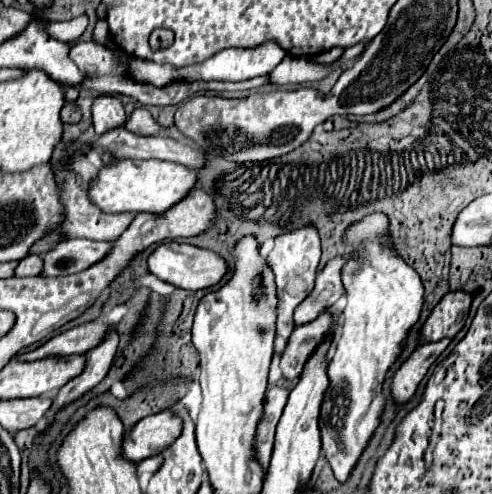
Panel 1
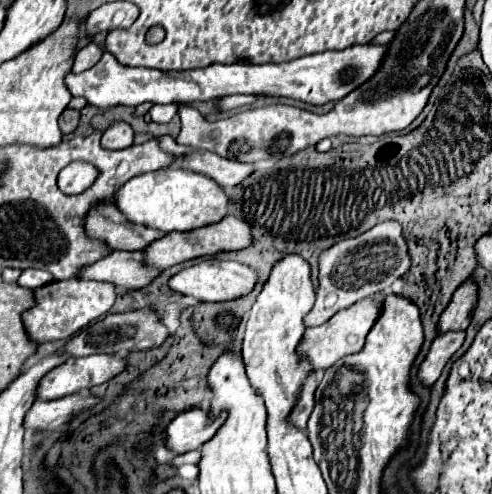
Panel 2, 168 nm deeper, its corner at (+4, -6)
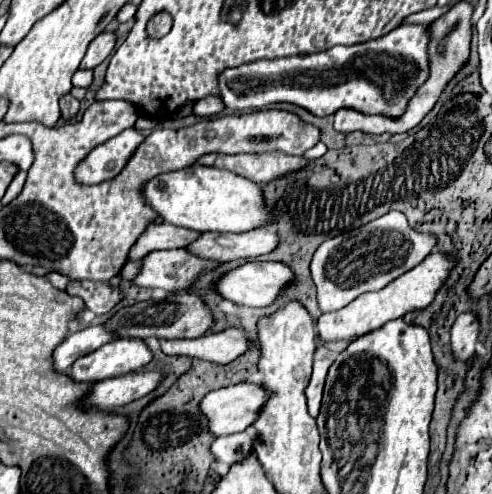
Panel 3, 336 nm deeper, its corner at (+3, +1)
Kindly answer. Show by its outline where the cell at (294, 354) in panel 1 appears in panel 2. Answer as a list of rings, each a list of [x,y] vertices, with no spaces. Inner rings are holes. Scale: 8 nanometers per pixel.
[[[376,296],[364,298],[352,306],[336,312],[328,322],[324,322],[316,328],[308,328],[306,336],[304,336],[304,348],[300,348],[300,352],[304,352],[304,356],[308,356],[314,370],[316,368],[330,368],[336,360],[348,356],[348,354],[360,352],[370,328],[380,318],[380,312],[382,312],[380,298],[376,298]]]

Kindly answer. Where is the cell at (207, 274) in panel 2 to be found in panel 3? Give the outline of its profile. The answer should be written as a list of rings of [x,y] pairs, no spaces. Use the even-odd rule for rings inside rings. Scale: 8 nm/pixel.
[[[247,261],[223,273],[215,283],[213,291],[235,305],[265,307],[271,305],[279,289],[293,279],[287,265],[275,261]]]

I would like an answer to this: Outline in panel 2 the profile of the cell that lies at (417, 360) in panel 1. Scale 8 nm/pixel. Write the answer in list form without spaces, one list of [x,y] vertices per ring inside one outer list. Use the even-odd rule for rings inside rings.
[[[444,332],[432,342],[432,348],[420,368],[420,380],[426,386],[432,386],[440,378],[446,362],[460,350],[464,338],[466,338],[464,332]]]

